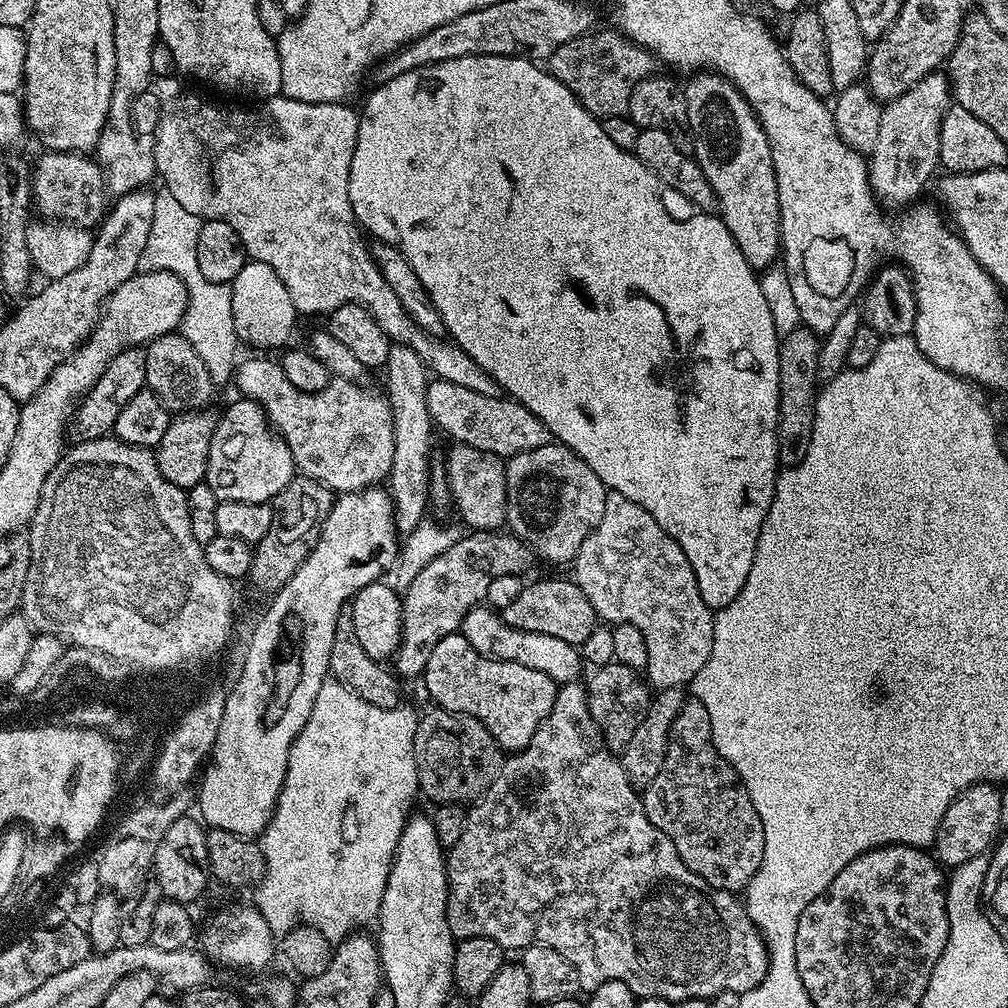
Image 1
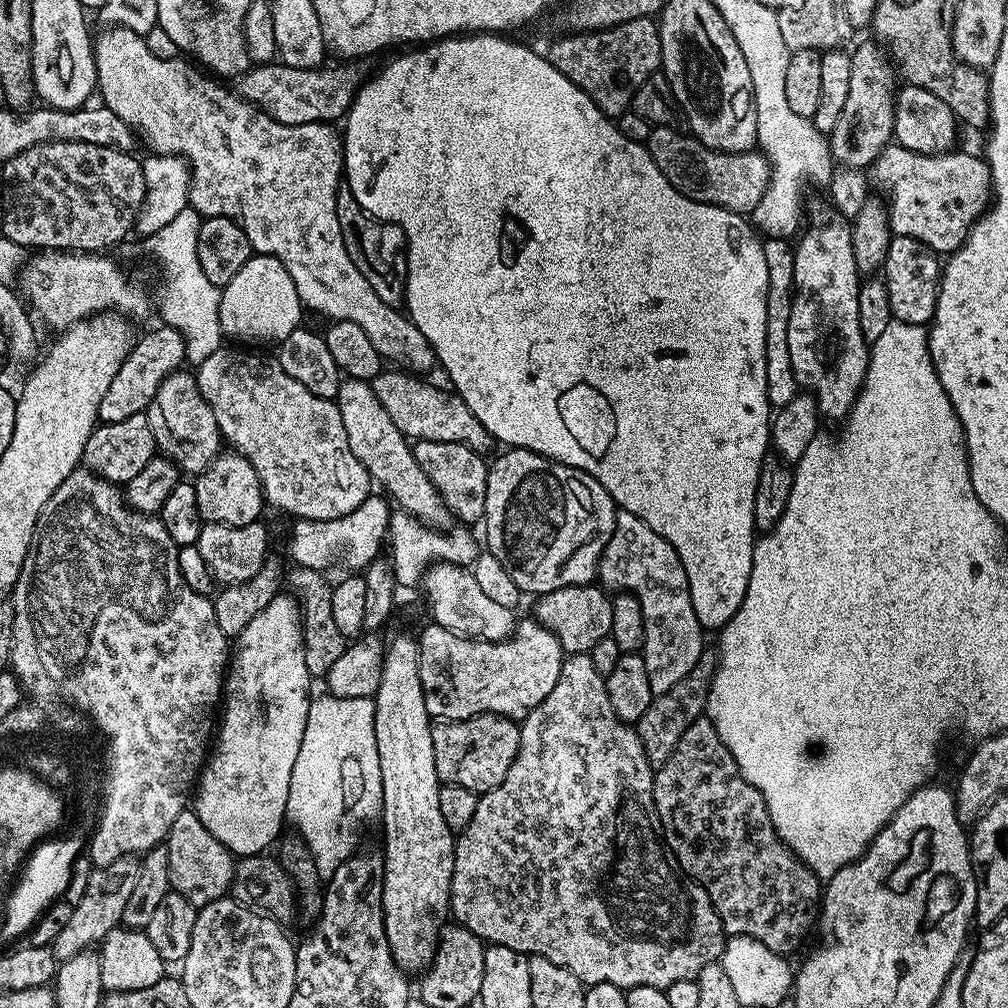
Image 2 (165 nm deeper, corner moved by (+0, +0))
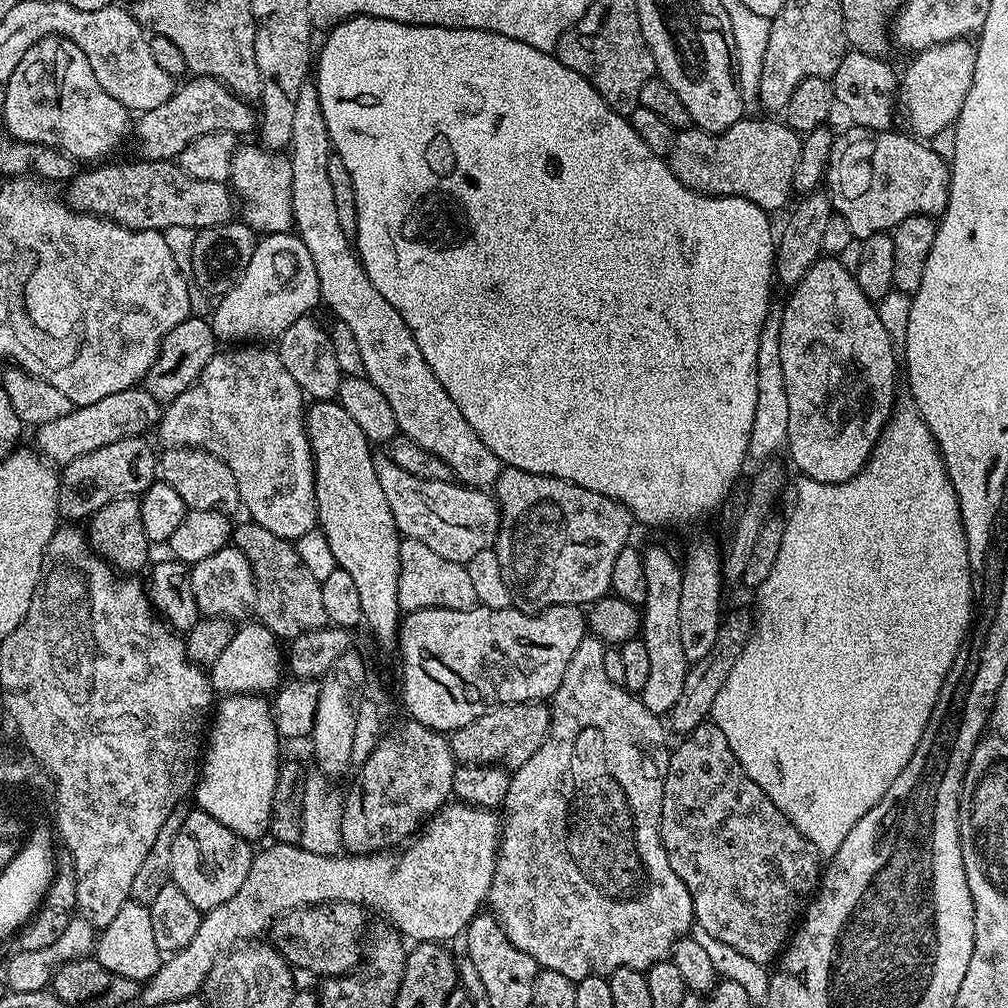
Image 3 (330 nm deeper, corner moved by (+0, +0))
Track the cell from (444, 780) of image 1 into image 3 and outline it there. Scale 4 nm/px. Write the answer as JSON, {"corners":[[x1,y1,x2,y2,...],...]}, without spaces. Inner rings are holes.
{"corners":[[544,702,497,704,474,718,474,722,466,722,466,726,451,733,452,755,460,764,498,764,515,770,522,762,534,758,534,750,538,750,546,738,551,717,549,705]]}

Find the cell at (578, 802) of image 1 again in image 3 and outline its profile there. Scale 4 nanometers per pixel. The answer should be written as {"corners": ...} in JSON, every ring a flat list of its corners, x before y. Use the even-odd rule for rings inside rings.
{"corners":[[585,634,582,642,578,642,578,650,574,650,574,658,570,658,566,674,562,674,562,686,558,686,558,690,550,697,552,717,542,746,534,750,534,758,522,762,522,766,511,773,510,790,502,805,500,851,496,857,496,869,486,901,487,907,492,907,489,908,491,915,502,926,506,938,510,938,510,942,514,942,518,950,530,954,530,958,534,958,541,969,549,968,574,982,587,976,607,978,619,968,633,968,644,972,650,966,671,957,676,941,685,939,691,933,696,919,690,892,686,890,686,886,682,886,682,878,678,878,678,874,670,870,670,858,666,858,666,850,660,837,662,790,670,755,670,743,664,737,665,725,661,717,646,710,639,695,610,682,608,675,605,675,605,649,604,641,591,634]]}

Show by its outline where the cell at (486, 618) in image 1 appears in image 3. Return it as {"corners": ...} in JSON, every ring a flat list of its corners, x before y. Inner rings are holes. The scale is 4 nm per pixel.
{"corners":[[400,541,400,573,398,574,398,602,405,613,426,610,427,608,449,608,466,610,477,607,474,585,465,565,450,562,439,554,434,554,422,542]]}

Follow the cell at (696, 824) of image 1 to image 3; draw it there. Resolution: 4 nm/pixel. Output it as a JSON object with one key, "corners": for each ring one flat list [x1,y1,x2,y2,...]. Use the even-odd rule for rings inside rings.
{"corners":[[699,724,681,740,668,758,660,811,660,837,666,858,670,858,670,870,682,878,682,886,690,892,695,923,710,938,726,942,754,962,771,965,783,953,798,917,819,885,822,857,814,842,806,839,770,802,762,786,742,770,742,762,716,724]]}

